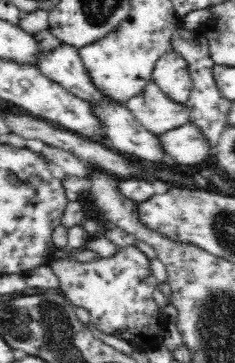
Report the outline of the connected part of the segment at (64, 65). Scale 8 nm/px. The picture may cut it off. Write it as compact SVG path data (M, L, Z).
M42 31L42 33L34 36L40 40L40 50L42 50L38 68L48 79L59 83L60 86L67 89L68 93L86 99L96 106L105 104L114 104L118 107L125 106L125 102L117 101L112 95L105 93L102 88L98 88L98 84L94 83L92 76L88 73L76 46L62 41L51 31Z

